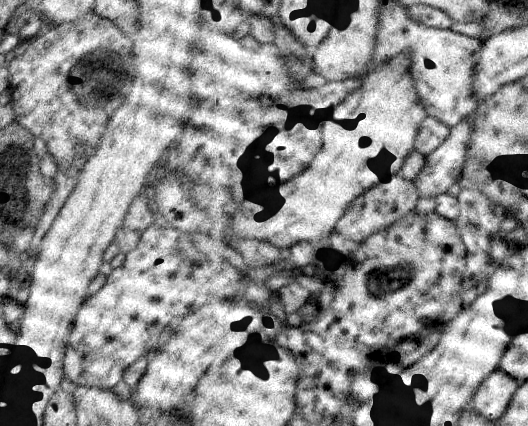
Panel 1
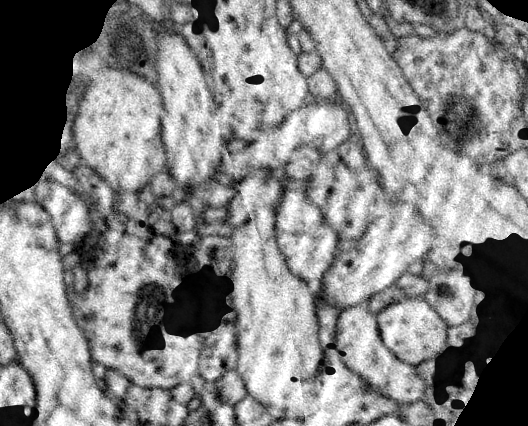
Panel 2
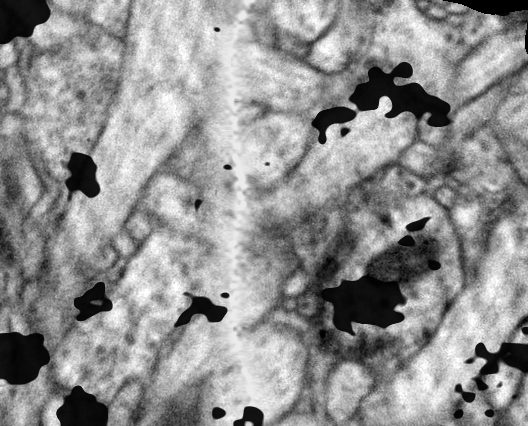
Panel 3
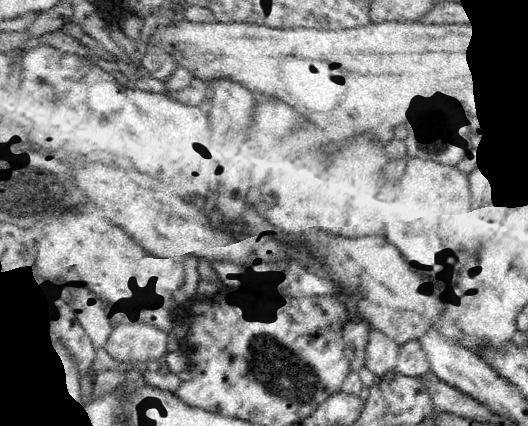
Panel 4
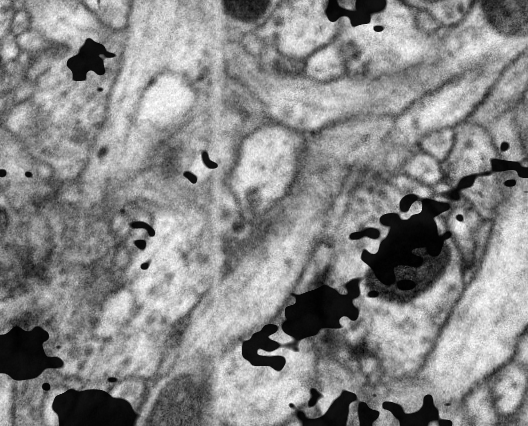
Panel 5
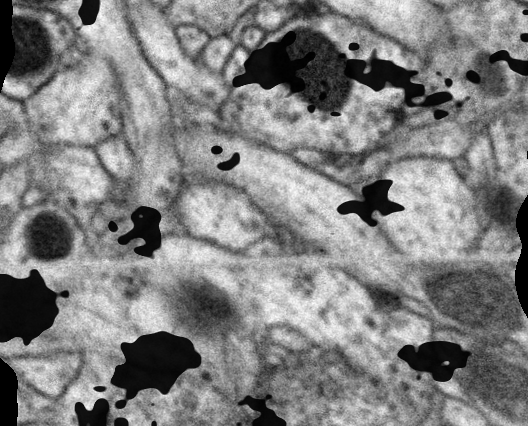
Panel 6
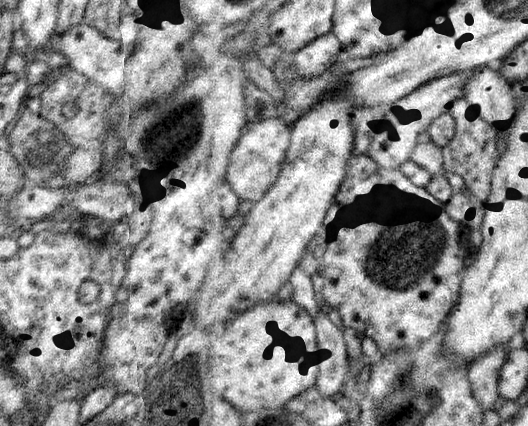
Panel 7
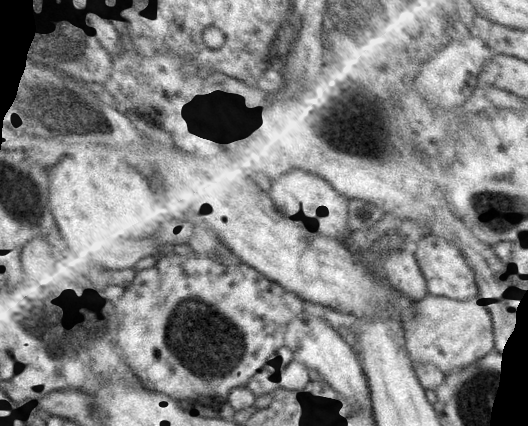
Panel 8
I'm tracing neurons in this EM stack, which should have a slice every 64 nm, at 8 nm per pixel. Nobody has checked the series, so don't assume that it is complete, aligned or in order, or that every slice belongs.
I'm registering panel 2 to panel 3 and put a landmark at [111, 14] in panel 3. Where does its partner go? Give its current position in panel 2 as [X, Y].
[516, 168]

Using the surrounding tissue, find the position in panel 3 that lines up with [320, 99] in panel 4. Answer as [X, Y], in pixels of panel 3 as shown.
[181, 109]

